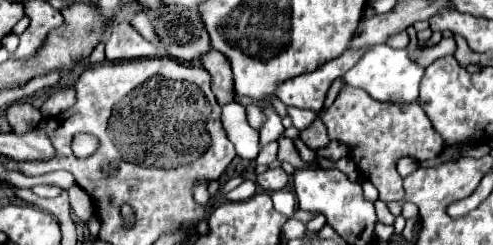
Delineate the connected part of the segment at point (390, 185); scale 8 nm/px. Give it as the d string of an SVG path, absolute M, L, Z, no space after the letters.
M343 87L331 107L323 113L329 139L345 143L349 157L355 161L363 179L369 179L383 201L403 201L403 179L397 173L397 161L401 157L415 157L417 161L429 161L441 155L443 139L435 131L433 123L425 115L419 103L379 103L357 87Z

